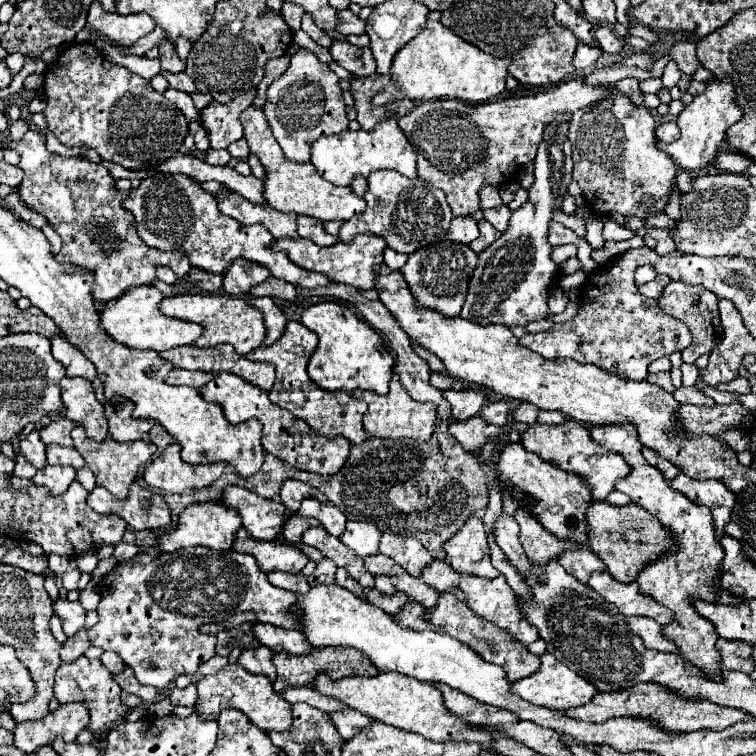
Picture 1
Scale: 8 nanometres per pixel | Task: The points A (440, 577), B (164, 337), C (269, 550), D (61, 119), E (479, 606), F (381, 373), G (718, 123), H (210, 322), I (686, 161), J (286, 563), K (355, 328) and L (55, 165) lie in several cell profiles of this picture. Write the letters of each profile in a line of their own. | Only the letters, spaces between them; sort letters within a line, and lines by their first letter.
A
B
C J
D
E
F K
G I
H
L

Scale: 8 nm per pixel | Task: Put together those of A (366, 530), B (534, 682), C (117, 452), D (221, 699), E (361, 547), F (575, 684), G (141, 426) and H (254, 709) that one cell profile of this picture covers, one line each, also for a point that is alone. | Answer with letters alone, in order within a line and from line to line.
A E
B F
C
D H
G

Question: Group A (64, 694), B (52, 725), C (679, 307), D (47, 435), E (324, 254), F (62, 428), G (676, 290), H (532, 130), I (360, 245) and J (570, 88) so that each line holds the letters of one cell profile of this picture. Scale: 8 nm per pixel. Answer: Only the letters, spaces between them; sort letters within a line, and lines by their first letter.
A
B
C G
D F
E I
H J

